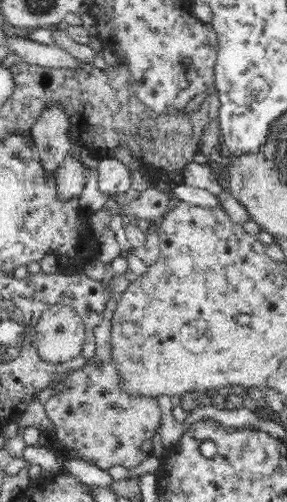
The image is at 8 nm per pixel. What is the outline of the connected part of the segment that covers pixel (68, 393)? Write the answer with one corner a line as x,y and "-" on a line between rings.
91,362
80,371
57,378
53,383
65,379
65,389
58,395
53,395
45,404
47,414
54,420
56,434
51,435
56,446
73,449
78,458
93,463
101,470
109,470
113,466
123,466
127,470
139,466
145,458
153,455
153,436
160,434
162,410
158,399
149,397
132,397
122,394
117,386
117,374
112,364
103,368
93,368

